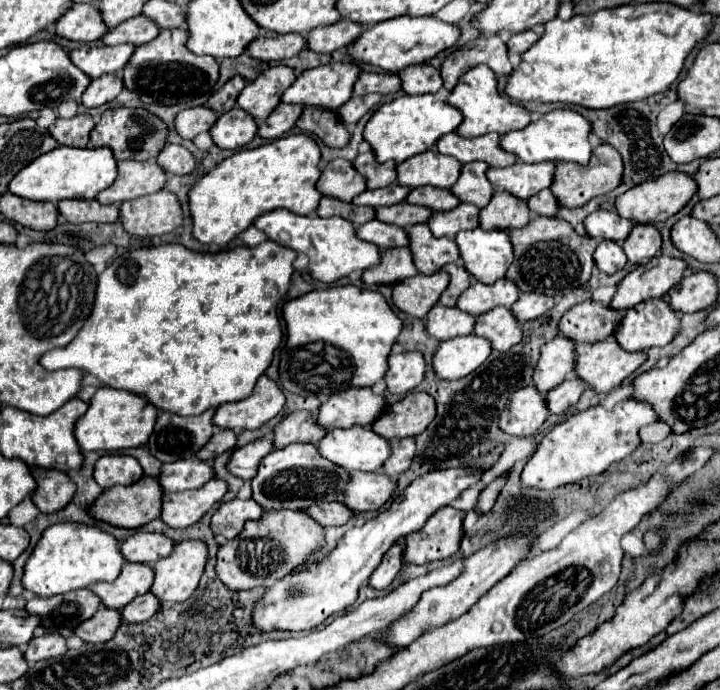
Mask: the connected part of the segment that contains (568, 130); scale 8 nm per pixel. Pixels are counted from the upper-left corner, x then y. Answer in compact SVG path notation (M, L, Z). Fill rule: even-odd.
M554 110L544 114L540 120L528 124L522 130L512 130L502 136L500 148L518 156L520 162L544 162L544 160L566 160L586 164L592 154L592 146L588 144L590 124L574 110Z

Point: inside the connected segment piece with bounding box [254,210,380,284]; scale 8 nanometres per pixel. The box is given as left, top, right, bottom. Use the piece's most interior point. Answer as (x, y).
(334, 251)

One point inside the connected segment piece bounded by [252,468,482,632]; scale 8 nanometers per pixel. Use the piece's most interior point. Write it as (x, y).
(303, 600)

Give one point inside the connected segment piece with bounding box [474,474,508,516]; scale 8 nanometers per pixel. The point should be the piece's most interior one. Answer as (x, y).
(488, 496)

